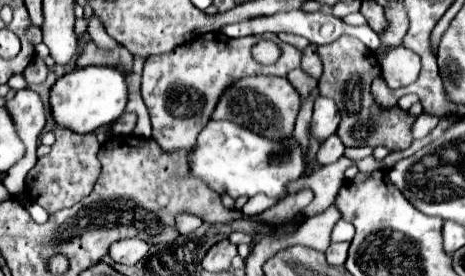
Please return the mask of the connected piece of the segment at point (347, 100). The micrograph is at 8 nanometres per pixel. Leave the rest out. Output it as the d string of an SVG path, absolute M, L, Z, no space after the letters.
M342 36L334 40L332 44L318 46L320 60L324 64L324 74L320 78L320 94L326 98L332 98L340 110L340 126L336 130L338 138L344 146L386 146L390 152L404 150L412 144L412 124L414 116L410 116L406 110L390 108L390 110L378 110L374 106L374 100L370 96L370 82L380 74L380 66L374 58L374 52L366 48L358 38Z

